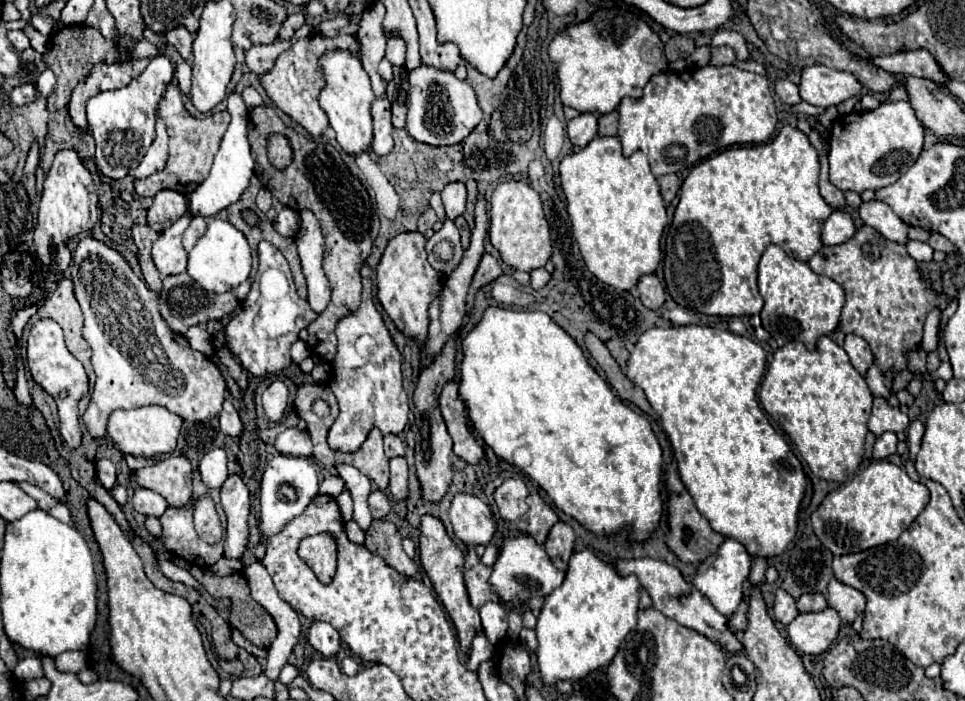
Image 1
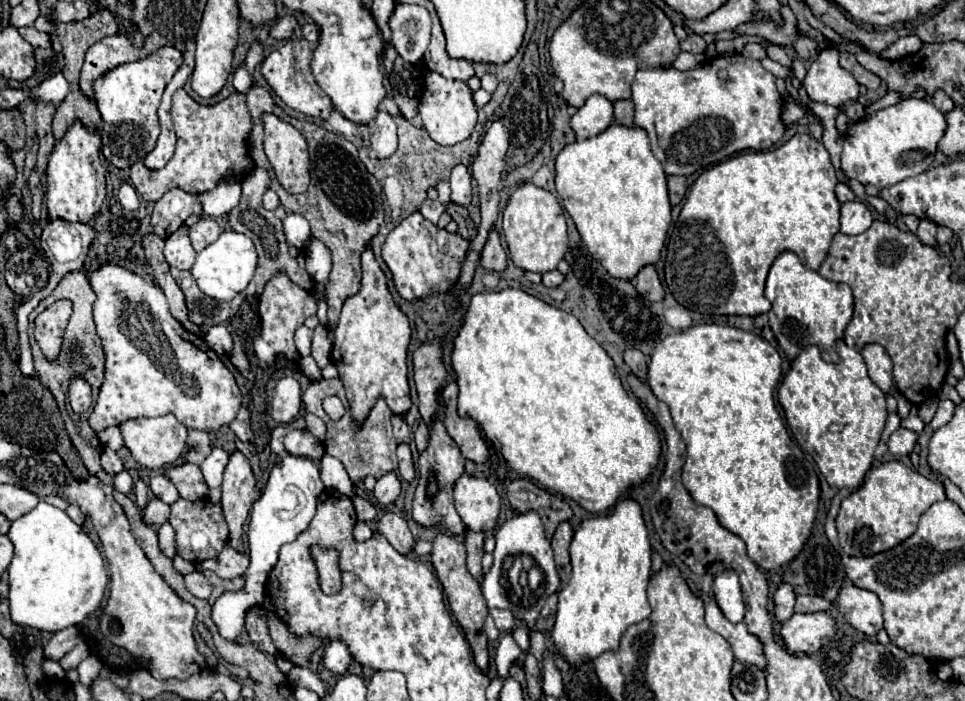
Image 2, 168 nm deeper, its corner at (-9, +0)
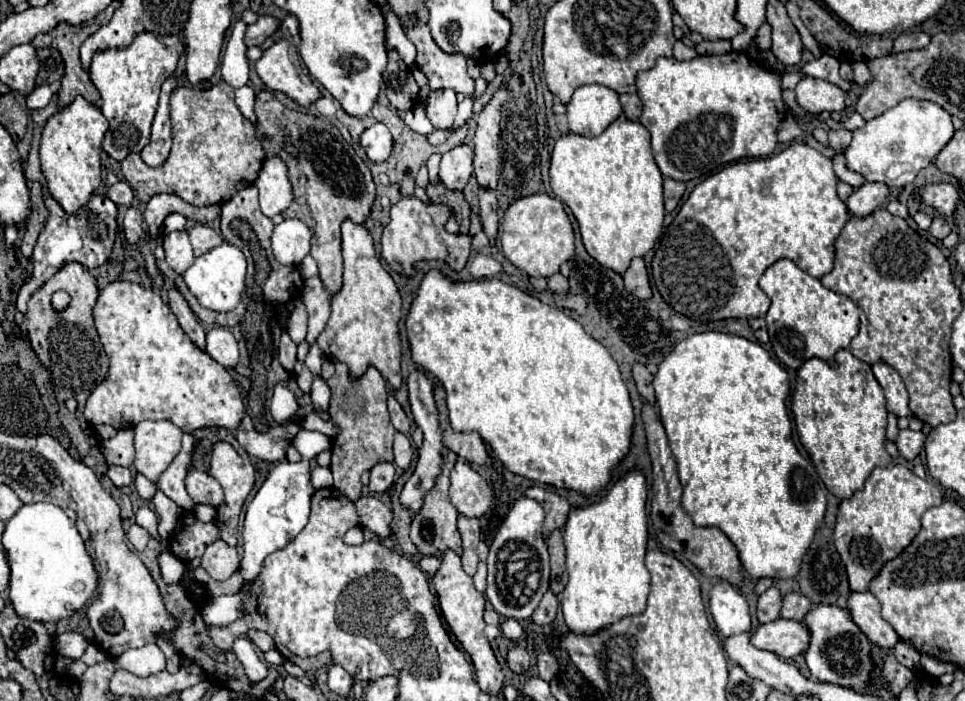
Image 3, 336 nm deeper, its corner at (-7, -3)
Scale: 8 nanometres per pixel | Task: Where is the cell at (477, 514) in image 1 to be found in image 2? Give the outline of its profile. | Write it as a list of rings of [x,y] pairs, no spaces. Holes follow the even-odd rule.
[[[464,472],[454,484],[454,506],[466,528],[486,532],[496,526],[500,496],[486,478]]]

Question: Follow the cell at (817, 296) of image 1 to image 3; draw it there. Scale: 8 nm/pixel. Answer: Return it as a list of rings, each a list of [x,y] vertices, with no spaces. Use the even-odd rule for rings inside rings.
[[[780,259],[770,265],[762,279],[760,289],[770,297],[772,305],[766,315],[766,327],[776,357],[792,369],[798,369],[804,359],[818,357],[832,365],[834,353],[846,349],[852,337],[858,333],[858,307],[856,303],[840,293],[826,289],[820,279],[814,279],[790,259]]]

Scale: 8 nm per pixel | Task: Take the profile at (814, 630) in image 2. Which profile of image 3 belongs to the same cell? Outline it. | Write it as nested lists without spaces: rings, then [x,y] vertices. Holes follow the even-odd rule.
[[[776,619],[772,623],[760,625],[752,635],[752,643],[760,649],[776,653],[778,657],[790,659],[808,649],[810,629],[802,621]]]

